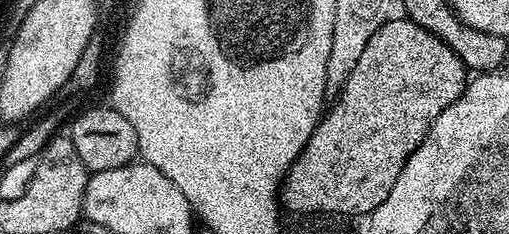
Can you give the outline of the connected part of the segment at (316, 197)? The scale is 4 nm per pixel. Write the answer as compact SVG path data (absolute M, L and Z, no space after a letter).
M389 18L378 33L366 41L366 49L362 49L358 65L354 65L340 94L335 96L333 103L336 104L333 107L331 104L320 116L320 123L310 141L286 173L279 198L285 212L297 211L300 215L312 215L315 211L325 211L328 215L371 215L378 205L382 205L382 201L386 201L398 173L402 173L402 165L406 165L410 153L418 149L438 113L454 105L454 101L458 101L464 92L470 75L454 49L411 19L396 18Z

